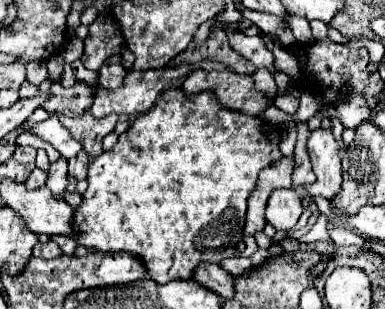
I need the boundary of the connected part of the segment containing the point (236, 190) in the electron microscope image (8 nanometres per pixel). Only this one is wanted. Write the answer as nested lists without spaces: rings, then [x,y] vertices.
[[[168,89],[168,91],[160,93],[160,97],[156,99],[156,103],[150,111],[138,115],[132,121],[130,129],[118,137],[118,143],[114,145],[114,149],[110,153],[102,153],[100,157],[96,157],[90,163],[88,189],[82,195],[80,207],[76,207],[76,227],[82,233],[80,237],[76,237],[76,243],[84,245],[84,247],[94,247],[96,251],[128,251],[128,253],[132,253],[132,255],[140,257],[142,261],[146,261],[148,277],[154,279],[156,283],[168,283],[174,279],[190,279],[194,267],[200,261],[218,263],[222,257],[234,255],[234,247],[230,247],[230,245],[236,245],[236,241],[238,243],[242,241],[242,227],[244,227],[244,219],[246,219],[246,201],[256,187],[258,173],[282,157],[278,145],[280,145],[280,129],[278,127],[266,123],[258,115],[246,115],[240,111],[224,109],[216,101],[216,95],[212,91],[200,91],[192,97],[188,97],[182,89]]]

